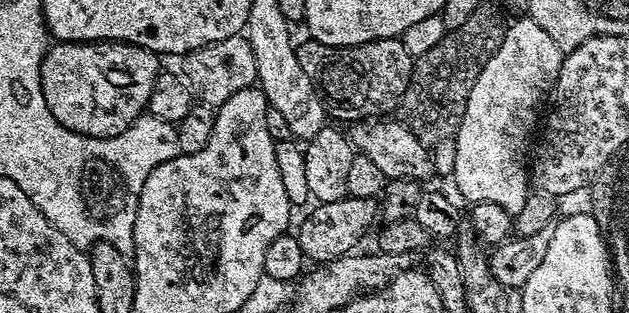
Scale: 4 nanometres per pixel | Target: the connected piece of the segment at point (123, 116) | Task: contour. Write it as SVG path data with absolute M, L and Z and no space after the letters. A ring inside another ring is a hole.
M57 42L46 49L45 59L41 62L41 87L43 88L43 96L47 100L47 108L51 108L55 120L59 120L59 124L63 124L69 130L74 130L77 134L85 134L88 138L115 136L127 129L136 118L140 118L146 113L151 100L151 92L155 88L155 80L159 73L157 62L159 62L158 55L154 54L152 50L133 46L130 42Z

